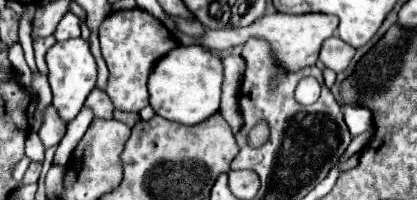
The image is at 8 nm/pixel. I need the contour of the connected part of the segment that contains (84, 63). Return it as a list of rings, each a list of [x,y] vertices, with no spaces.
[[[72,38],[72,40],[56,42],[46,54],[46,64],[50,68],[48,80],[50,80],[50,86],[52,86],[52,94],[54,94],[52,104],[58,110],[58,114],[62,116],[62,120],[70,122],[70,120],[76,118],[86,96],[96,86],[96,74],[98,74],[96,72],[96,60],[94,60],[90,46],[84,38]]]

